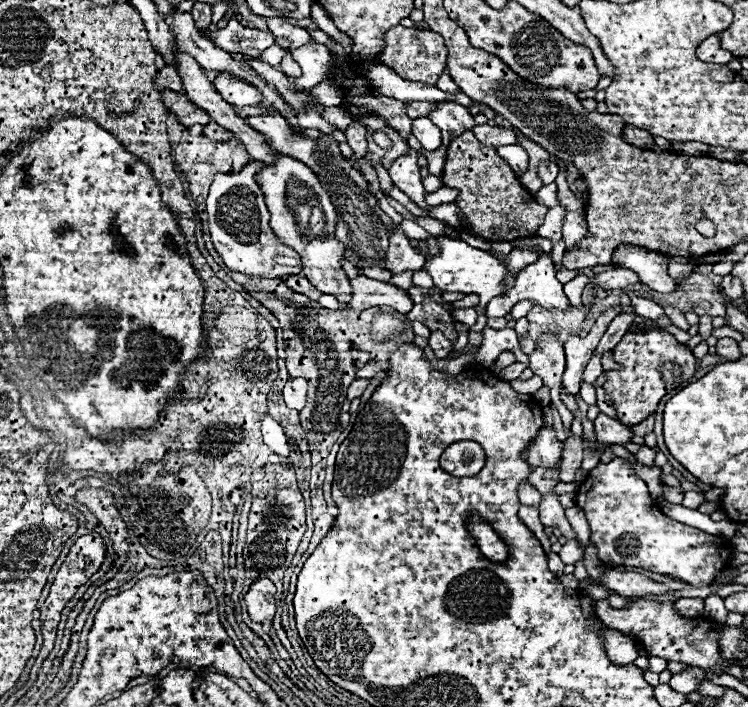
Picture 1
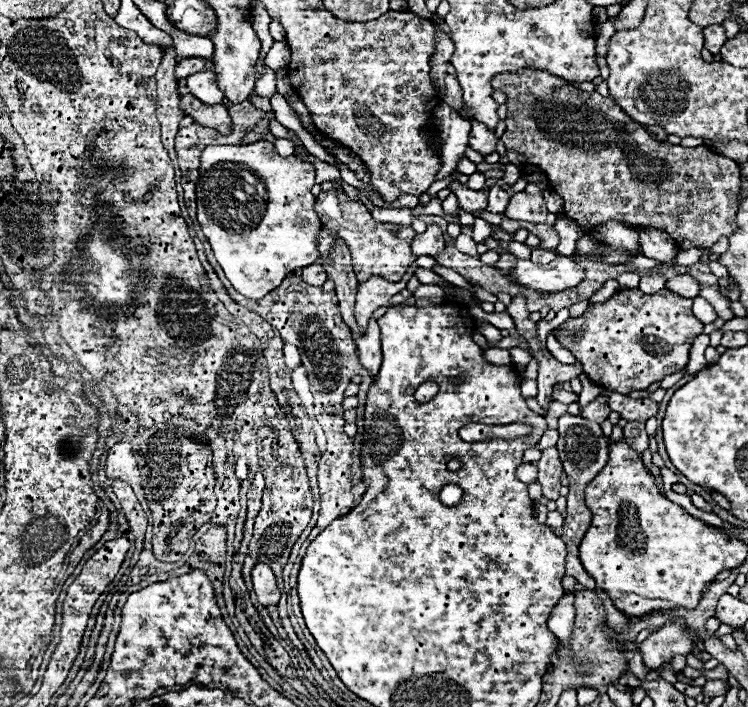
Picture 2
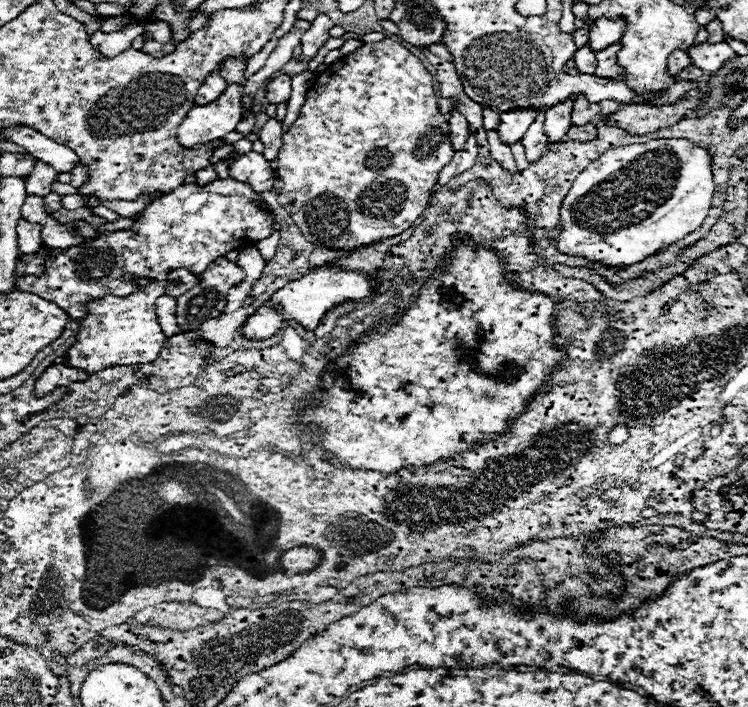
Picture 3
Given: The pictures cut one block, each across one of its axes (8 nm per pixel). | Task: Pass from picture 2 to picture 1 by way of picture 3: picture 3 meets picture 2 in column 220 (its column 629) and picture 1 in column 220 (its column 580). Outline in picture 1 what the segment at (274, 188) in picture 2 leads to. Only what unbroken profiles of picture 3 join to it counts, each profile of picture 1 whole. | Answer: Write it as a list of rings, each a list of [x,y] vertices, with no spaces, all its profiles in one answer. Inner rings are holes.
[[[252,160],[240,172],[216,174],[216,178],[212,180],[206,200],[206,212],[214,248],[232,272],[258,278],[284,278],[300,274],[300,256],[292,248],[284,246],[268,224],[270,212],[266,208],[264,194],[256,182],[256,174],[262,166],[264,162]]]

